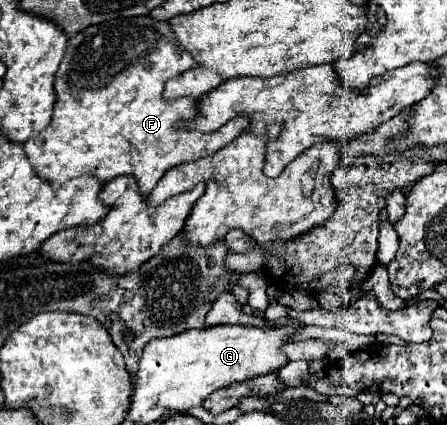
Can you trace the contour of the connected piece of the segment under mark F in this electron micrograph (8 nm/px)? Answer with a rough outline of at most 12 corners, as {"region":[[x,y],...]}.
{"region":[[118,18],[68,38],[48,128],[24,144],[50,184],[174,166],[248,126],[174,130],[196,98],[168,22]]}

